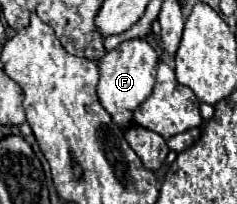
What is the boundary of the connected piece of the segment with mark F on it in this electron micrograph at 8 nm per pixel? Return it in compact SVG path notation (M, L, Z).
M129 39L123 41L117 49L107 51L107 55L99 61L99 85L97 85L97 97L103 105L103 109L111 115L113 123L119 125L119 129L127 129L133 121L133 111L149 97L155 85L155 71L157 65L157 53L153 47L143 39Z

